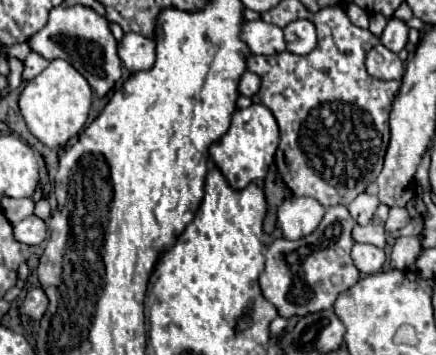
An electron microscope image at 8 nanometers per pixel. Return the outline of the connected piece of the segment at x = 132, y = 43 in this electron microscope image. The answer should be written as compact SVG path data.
M129 32L119 44L119 58L131 74L151 70L155 64L155 40Z

